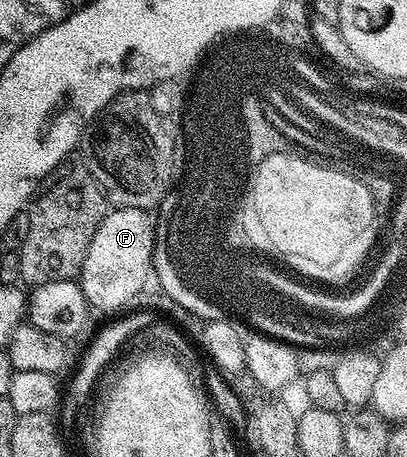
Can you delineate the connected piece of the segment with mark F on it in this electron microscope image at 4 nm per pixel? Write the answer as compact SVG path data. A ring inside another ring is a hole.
M117 207L101 221L89 249L85 253L83 269L77 282L83 288L88 308L103 313L109 307L117 307L124 300L136 302L140 298L147 278L153 275L152 259L155 247L155 225L146 210L137 207Z

